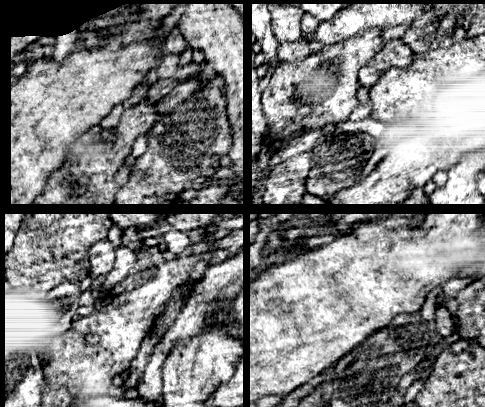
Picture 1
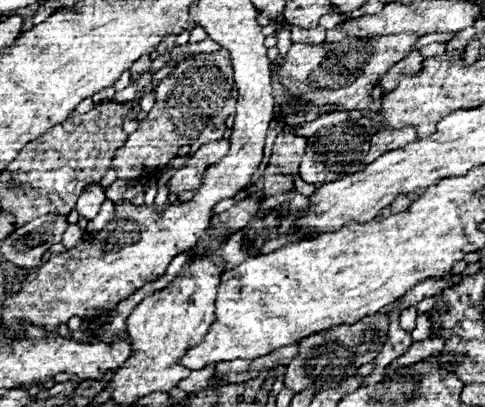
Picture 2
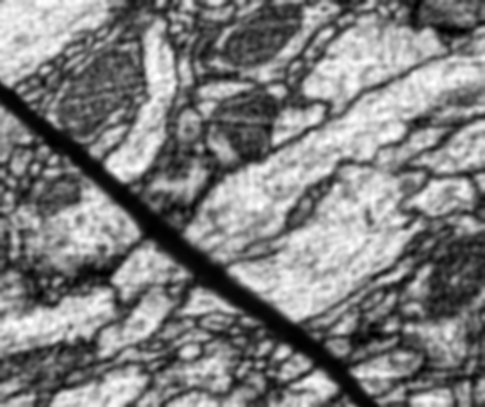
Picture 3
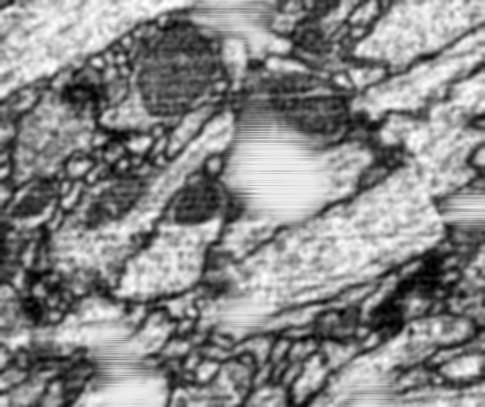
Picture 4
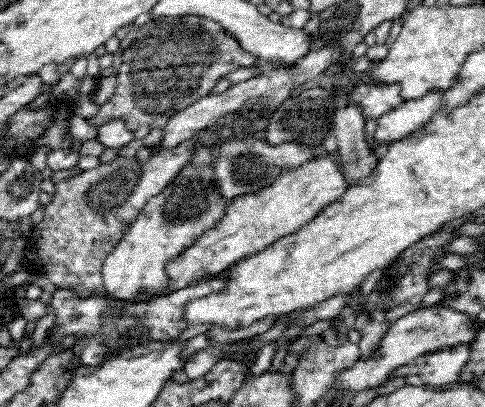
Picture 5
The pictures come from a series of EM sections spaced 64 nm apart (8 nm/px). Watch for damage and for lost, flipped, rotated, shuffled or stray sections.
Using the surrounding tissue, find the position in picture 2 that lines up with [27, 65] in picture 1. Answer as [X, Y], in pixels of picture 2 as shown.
[43, 17]

